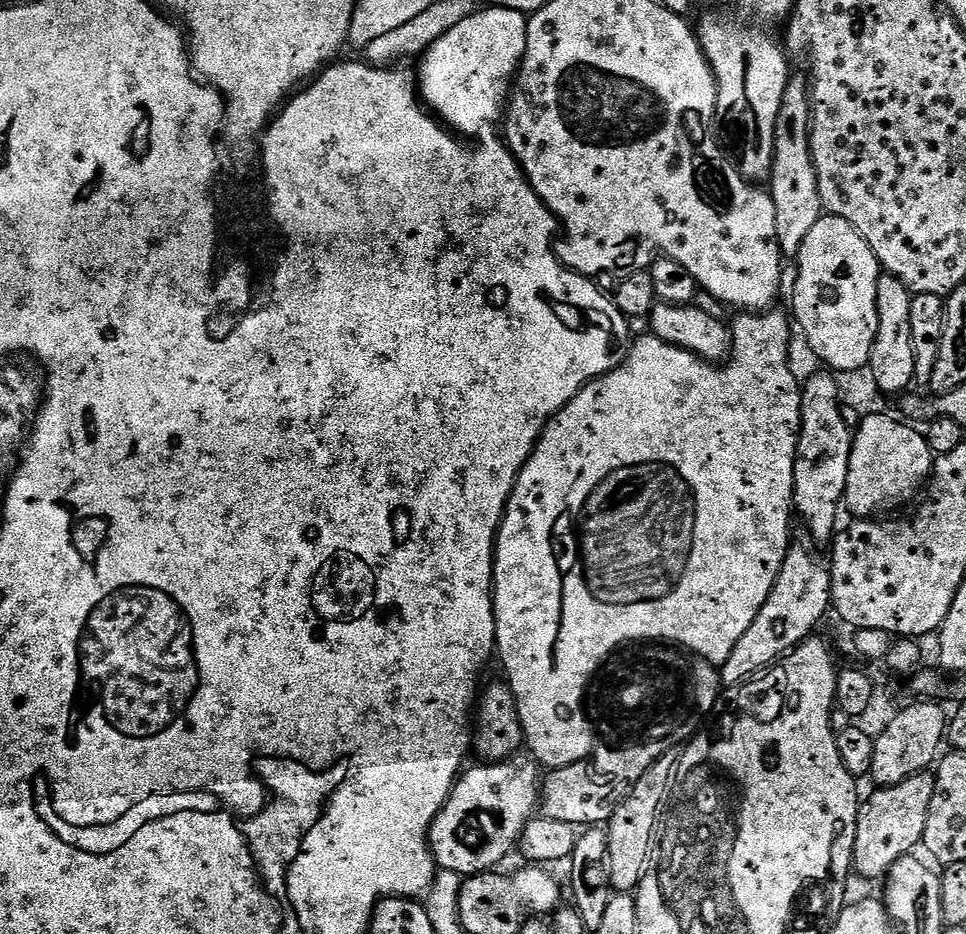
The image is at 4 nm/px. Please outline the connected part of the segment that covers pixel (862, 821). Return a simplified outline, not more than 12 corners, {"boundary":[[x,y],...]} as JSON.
{"boundary":[[935,775],[877,787],[861,803],[855,875],[887,877],[921,847]]}

